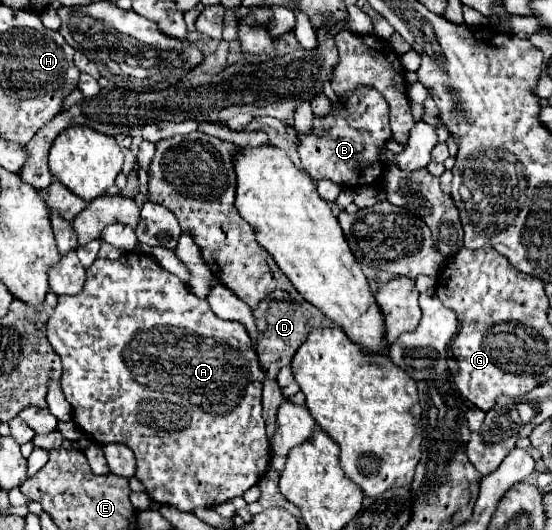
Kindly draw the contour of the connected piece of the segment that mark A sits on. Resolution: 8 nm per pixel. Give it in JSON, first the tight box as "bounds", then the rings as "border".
{"bounds":[46,251,270,511],"border":[[[132,251],[124,253],[120,259],[96,259],[90,269],[86,269],[86,283],[78,295],[58,295],[58,305],[54,309],[54,315],[46,323],[46,335],[54,351],[62,359],[62,391],[66,401],[72,405],[72,421],[78,425],[78,429],[94,443],[106,445],[106,443],[122,443],[130,447],[138,461],[136,477],[144,483],[148,489],[148,495],[162,503],[178,507],[180,511],[192,511],[194,507],[210,507],[224,501],[230,501],[234,497],[244,495],[252,485],[256,485],[262,475],[270,469],[270,441],[266,437],[264,417],[262,417],[262,381],[264,371],[258,363],[254,343],[246,329],[236,321],[222,321],[216,317],[208,305],[206,299],[198,299],[192,295],[192,291],[182,283],[176,275],[164,271],[158,261],[146,253]]]}

